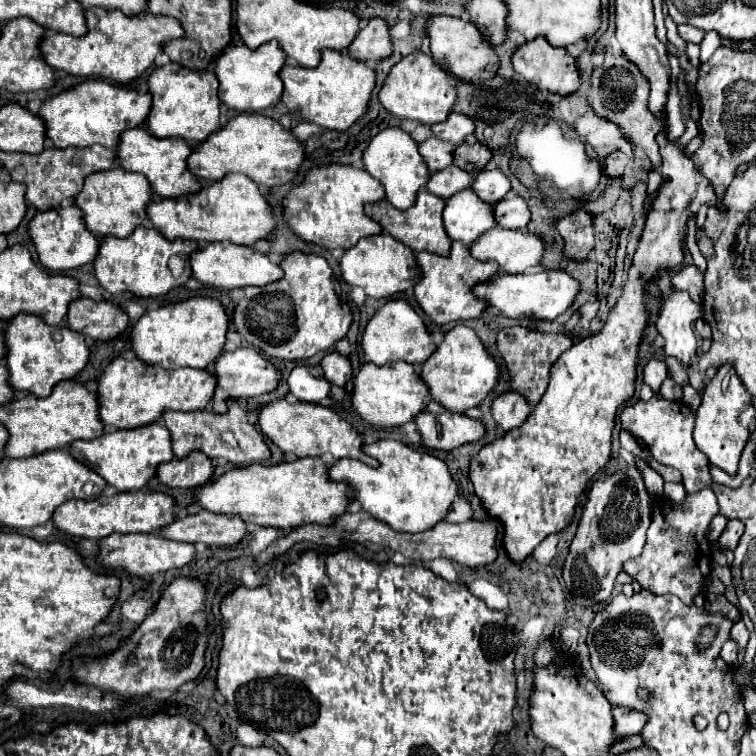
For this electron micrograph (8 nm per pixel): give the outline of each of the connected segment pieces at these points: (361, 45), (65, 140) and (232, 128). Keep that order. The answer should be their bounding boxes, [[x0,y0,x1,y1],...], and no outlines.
[[350,18,392,62],[38,80,150,150],[188,114,304,188]]

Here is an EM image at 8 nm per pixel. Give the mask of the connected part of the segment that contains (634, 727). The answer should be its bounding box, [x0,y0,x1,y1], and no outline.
[612,706,648,738]

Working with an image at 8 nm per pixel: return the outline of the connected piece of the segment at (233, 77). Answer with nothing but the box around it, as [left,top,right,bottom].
[216,40,288,112]

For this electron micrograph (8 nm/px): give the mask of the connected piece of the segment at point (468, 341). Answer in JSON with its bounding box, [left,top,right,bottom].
[420,326,500,412]

